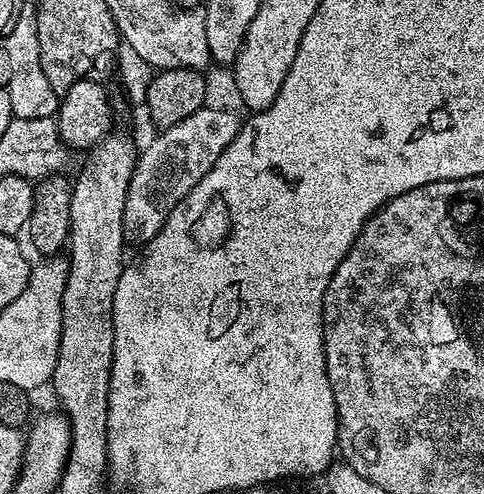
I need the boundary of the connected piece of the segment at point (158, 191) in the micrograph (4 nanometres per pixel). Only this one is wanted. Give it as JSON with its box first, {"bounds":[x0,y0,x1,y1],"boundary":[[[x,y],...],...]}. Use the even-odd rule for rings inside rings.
{"bounds":[123,106,241,246],"boundary":[[[204,106],[197,114],[189,114],[185,122],[169,126],[158,133],[159,137],[138,153],[135,173],[127,191],[125,214],[123,215],[123,238],[138,246],[145,246],[154,238],[169,218],[171,211],[213,170],[217,158],[237,138],[241,116],[227,108]]]}

